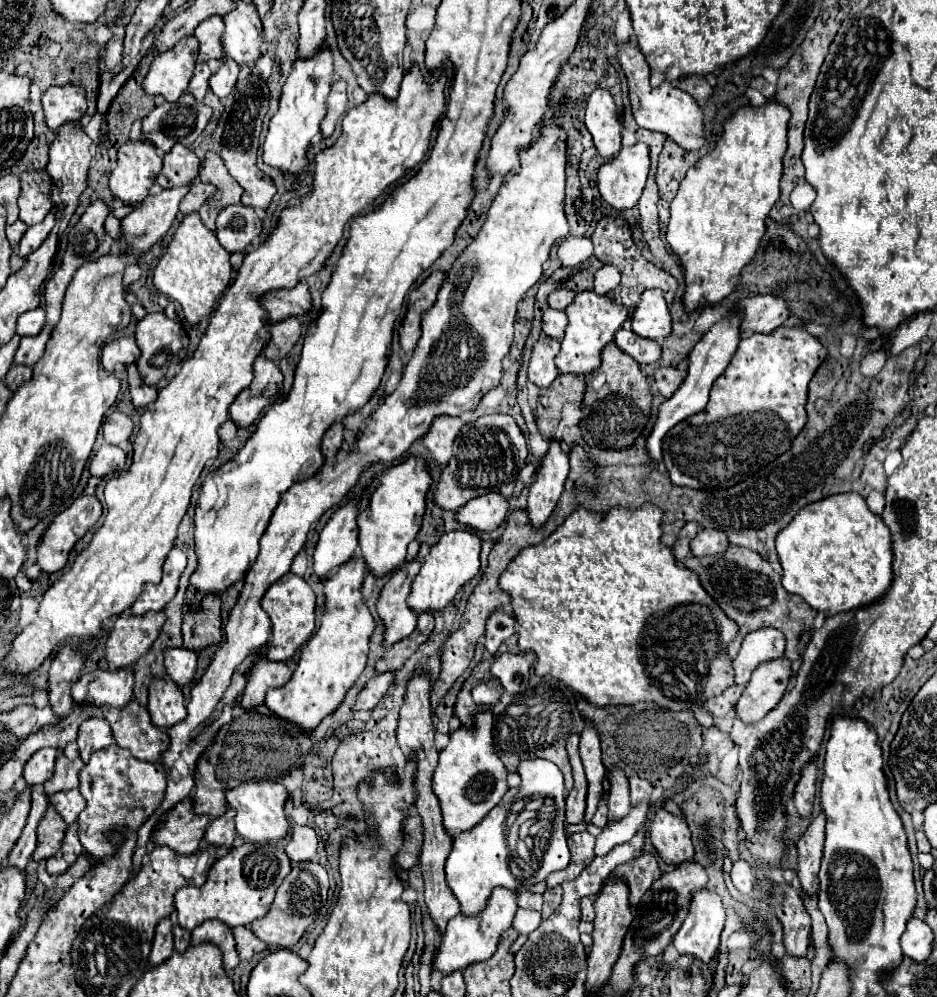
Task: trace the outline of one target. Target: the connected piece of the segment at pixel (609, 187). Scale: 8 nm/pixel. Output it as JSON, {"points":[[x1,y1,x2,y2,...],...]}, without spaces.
{"points":[[644,142,622,146,616,158,598,168,600,196,618,210,636,206,646,184,648,168,650,156]]}

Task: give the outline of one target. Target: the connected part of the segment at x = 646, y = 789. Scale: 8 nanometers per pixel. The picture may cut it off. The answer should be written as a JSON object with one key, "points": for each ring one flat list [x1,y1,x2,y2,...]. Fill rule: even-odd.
{"points":[[632,776,630,778,630,798,632,798,632,806,638,804,640,800,650,798,652,794,652,784,640,776]]}

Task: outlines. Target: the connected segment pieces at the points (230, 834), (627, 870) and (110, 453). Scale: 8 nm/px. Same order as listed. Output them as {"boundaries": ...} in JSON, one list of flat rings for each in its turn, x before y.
{"boundaries":[[[226,810,224,816,210,822,204,834,204,842,212,846,232,846,234,842,234,810]],[[644,854,636,860,630,860,628,864,620,864,620,868,616,868,616,872,612,872,614,878,624,878,630,886,630,904,636,906,640,902,640,898,644,896,644,892,648,890,648,886,660,878,660,868,654,856]],[[104,444,92,458,90,458,90,474,98,478,106,478,114,472,124,470,126,466,126,454,112,444]]]}

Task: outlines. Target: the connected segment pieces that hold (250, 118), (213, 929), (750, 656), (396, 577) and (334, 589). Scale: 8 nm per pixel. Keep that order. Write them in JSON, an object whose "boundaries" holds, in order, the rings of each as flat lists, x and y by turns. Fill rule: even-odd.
{"boundaries":[[[240,66,240,76,236,82,236,92,234,92,236,100,232,106,232,112,226,120,224,126,224,134,222,134,222,150,220,156,228,168,228,172,232,174,232,178,238,180,238,184,244,188,244,194,240,198,242,204,252,206,252,208,268,208,270,200,276,194,276,188,272,184,272,180,258,170,256,166,256,152,258,152,258,136,262,130,262,114,268,112,268,102,270,102,270,90,266,80,262,80,260,76,256,76,252,72,252,68,248,66]],[[206,920,204,924,196,926,196,930,192,932,192,944,200,944,200,942,212,942,216,944,222,954,224,954,224,970,232,972,240,958,236,952,236,942,232,936,232,928,226,926,220,920]],[[760,628,760,630,750,632,742,642,742,648,740,648,736,660,732,662,734,674,736,674,736,684,746,686,752,672,760,664,782,658,784,646,786,646,784,634,774,628]],[[418,560,402,566,400,570,396,570,390,576,390,580,386,582,386,586,380,592,376,610,386,628,382,648,390,648,392,644,396,644,402,638,406,638,408,634,412,634,416,628,418,616,408,608,406,598,410,594,410,586,412,586,412,580,418,574,418,570,420,570]],[[344,564,324,582,326,604,320,628,302,648,292,678,282,688,272,688,266,694,264,704,268,710,282,720,296,724,302,732,312,732,328,714,332,714,366,668,368,642,376,624,362,602,360,588,364,576,366,572,348,572,348,564]]]}

